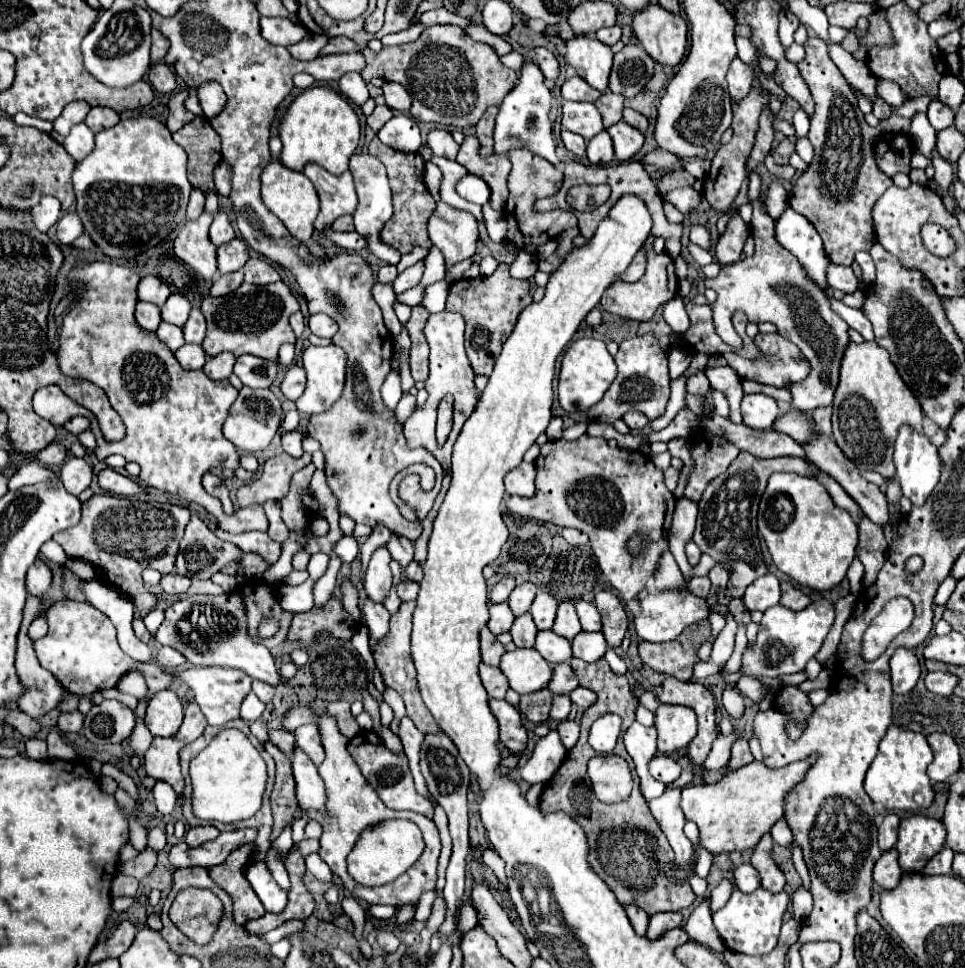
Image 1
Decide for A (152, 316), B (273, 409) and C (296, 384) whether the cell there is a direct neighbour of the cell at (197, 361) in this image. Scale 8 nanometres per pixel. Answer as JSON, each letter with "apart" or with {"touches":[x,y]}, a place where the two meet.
{"A":"apart","B":"apart","C":"apart"}

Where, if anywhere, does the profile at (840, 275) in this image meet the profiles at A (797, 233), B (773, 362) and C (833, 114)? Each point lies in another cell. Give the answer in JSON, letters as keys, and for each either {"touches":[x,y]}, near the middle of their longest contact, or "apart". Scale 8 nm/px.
{"A":{"touches":[826,277]},"B":"apart","C":{"touches":[840,264]}}

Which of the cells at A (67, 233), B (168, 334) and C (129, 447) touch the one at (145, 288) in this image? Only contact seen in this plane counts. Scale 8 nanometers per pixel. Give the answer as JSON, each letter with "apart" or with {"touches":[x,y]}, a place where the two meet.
{"A":"apart","B":"apart","C":{"touches":[137,288]}}

